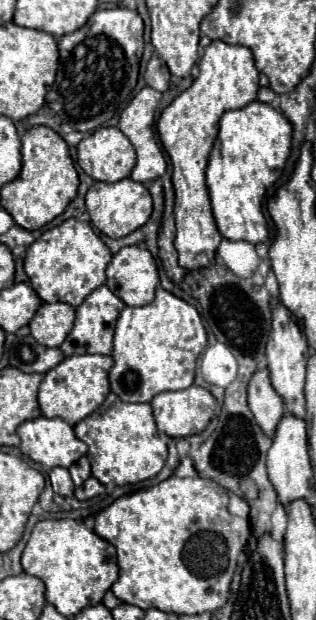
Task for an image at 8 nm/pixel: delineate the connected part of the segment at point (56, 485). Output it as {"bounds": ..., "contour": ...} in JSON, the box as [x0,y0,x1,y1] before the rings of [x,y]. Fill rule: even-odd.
{"bounds":[50,468,74,496],"contour":[[[54,468],[50,470],[50,482],[56,494],[60,496],[74,496],[74,484],[70,478],[70,472],[66,468]]]}

